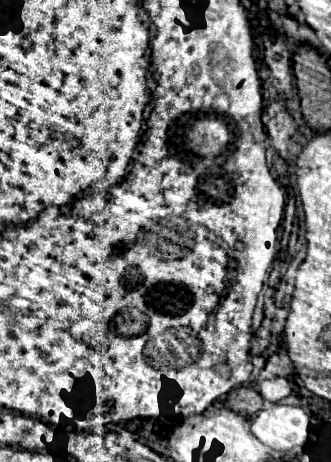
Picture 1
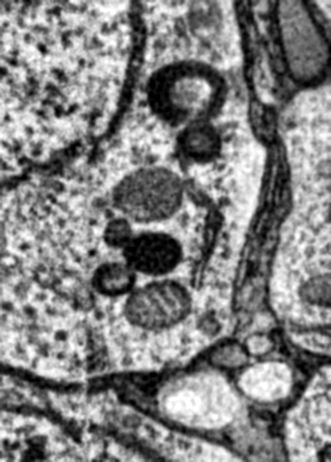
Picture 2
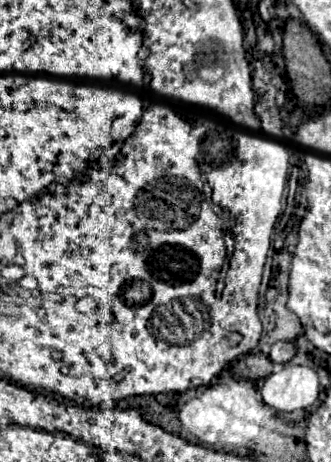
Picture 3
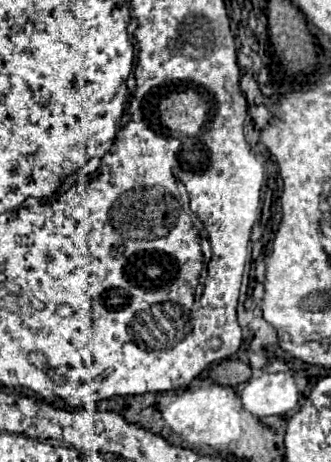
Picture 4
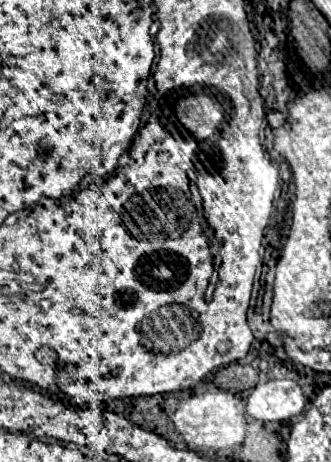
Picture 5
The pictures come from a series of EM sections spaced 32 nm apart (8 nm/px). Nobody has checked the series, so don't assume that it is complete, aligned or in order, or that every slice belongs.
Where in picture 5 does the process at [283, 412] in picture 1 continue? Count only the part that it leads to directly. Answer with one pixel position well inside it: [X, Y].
[281, 400]

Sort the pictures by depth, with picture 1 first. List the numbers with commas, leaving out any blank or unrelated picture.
1, 2, 3, 4, 5

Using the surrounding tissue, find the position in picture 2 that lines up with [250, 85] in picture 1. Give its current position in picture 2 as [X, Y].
[234, 40]

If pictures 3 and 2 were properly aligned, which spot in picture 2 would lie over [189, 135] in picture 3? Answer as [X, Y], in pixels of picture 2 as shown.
[169, 131]

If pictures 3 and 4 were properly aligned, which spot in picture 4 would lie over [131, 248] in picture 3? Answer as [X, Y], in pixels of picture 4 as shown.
[108, 257]

